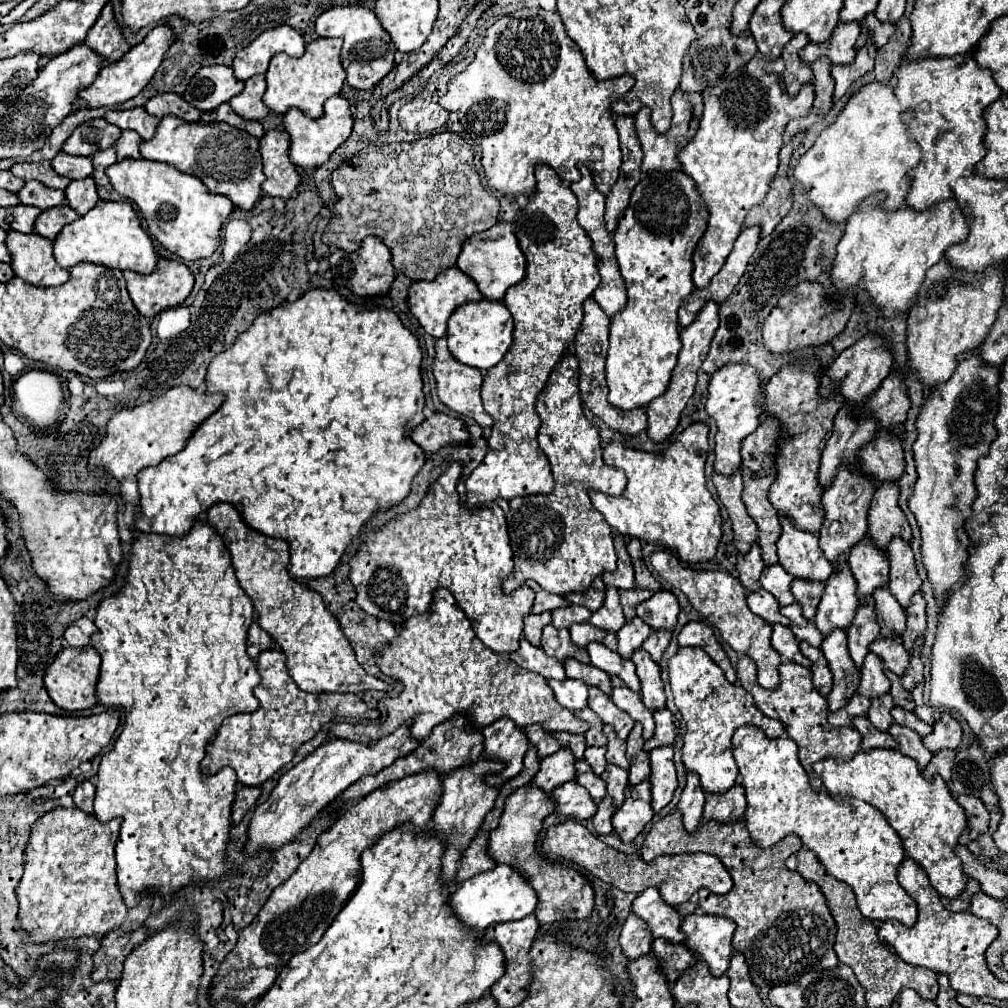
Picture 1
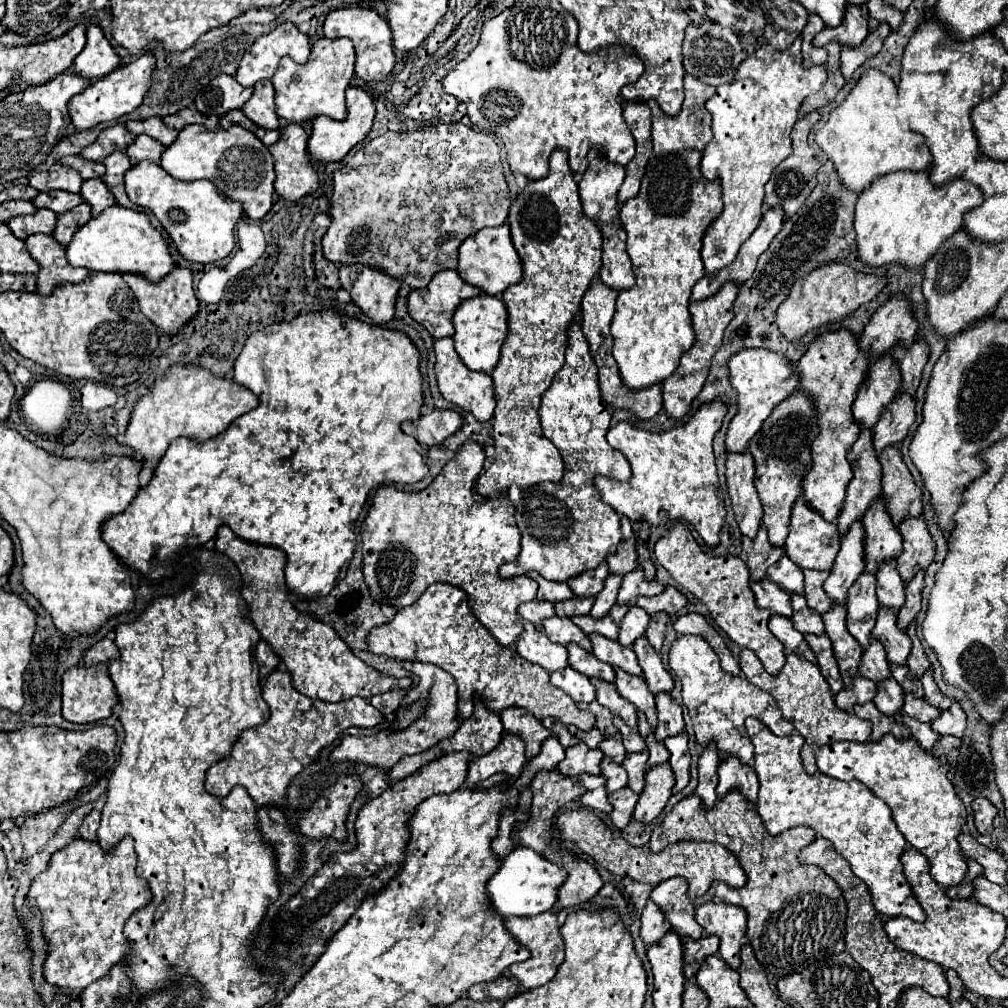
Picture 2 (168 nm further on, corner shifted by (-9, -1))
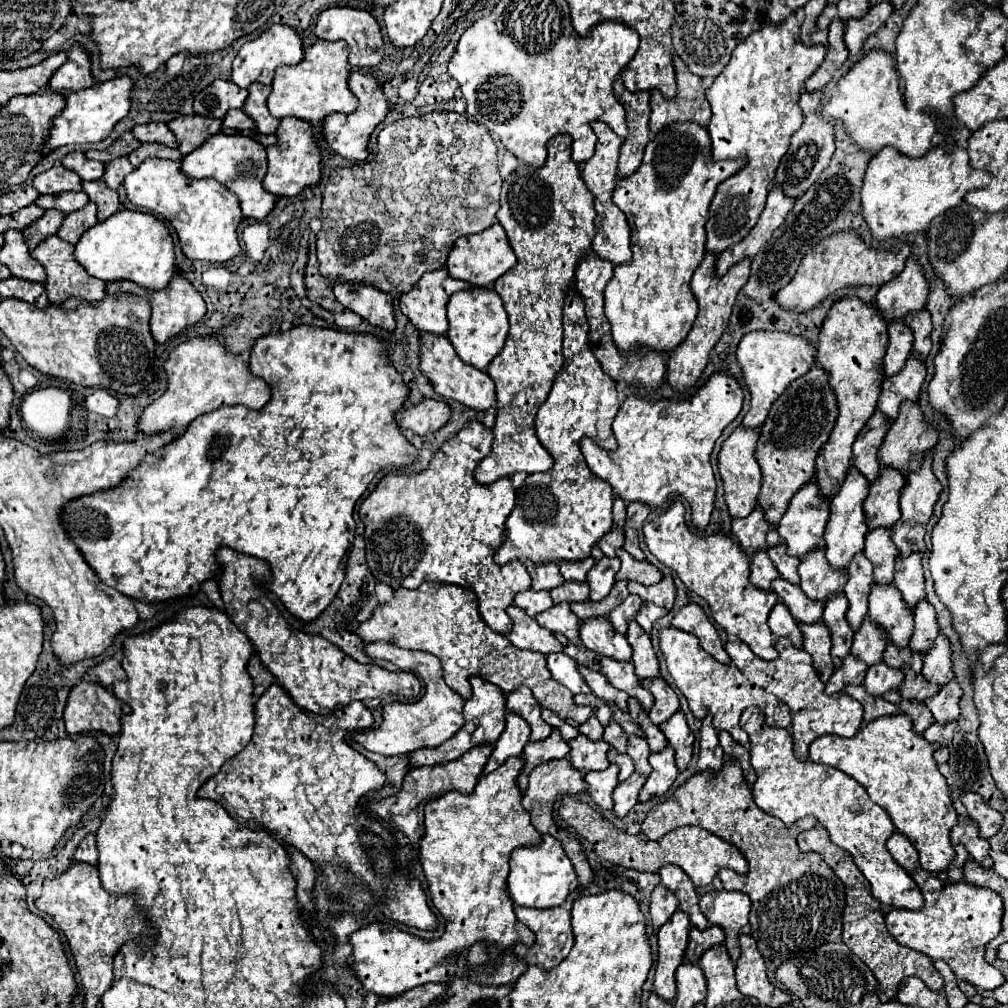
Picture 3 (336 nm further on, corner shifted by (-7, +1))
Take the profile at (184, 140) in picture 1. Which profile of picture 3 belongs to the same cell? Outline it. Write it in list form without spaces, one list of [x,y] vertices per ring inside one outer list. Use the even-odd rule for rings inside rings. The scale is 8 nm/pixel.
[[[215,133],[205,141],[205,145],[199,145],[193,149],[193,153],[185,155],[181,159],[181,171],[193,179],[215,179],[227,189],[231,189],[241,203],[241,211],[249,219],[261,221],[275,205],[275,195],[263,189],[263,179],[267,173],[267,153],[261,143],[257,143],[251,137],[243,135],[225,135]]]

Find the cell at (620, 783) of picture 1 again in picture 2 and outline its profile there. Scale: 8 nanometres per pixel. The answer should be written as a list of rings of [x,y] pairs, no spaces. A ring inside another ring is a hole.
[[[643,751],[643,753],[627,753],[627,757],[623,759],[623,765],[625,765],[627,773],[629,773],[629,783],[627,785],[635,793],[639,793],[643,789],[643,785],[645,785],[645,763],[647,763],[647,759],[649,759],[647,751]]]

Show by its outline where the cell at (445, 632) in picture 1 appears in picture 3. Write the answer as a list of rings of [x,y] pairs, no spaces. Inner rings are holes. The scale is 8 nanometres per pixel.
[[[421,583],[417,589],[397,589],[393,599],[385,605],[377,605],[371,619],[359,625],[359,637],[365,643],[387,641],[405,649],[419,649],[433,653],[443,663],[443,677],[447,685],[463,699],[471,697],[469,679],[481,675],[497,685],[503,693],[513,693],[521,685],[533,691],[533,697],[543,709],[551,709],[561,719],[573,719],[585,723],[593,711],[589,707],[577,707],[573,693],[557,683],[541,653],[517,649],[505,635],[491,631],[477,611],[477,597],[467,587],[447,583]]]

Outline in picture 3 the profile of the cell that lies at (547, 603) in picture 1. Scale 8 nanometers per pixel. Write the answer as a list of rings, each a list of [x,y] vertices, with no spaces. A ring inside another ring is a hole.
[[[525,563],[531,579],[533,579],[533,589],[535,591],[551,591],[557,585],[563,585],[565,579],[559,573],[559,565],[557,563],[547,563],[547,565],[533,565],[533,563]]]

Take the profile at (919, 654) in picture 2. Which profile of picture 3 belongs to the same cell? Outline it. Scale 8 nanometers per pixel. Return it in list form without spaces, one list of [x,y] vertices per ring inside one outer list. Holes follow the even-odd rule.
[[[923,599],[917,605],[917,609],[913,609],[913,615],[915,615],[915,629],[909,641],[909,649],[925,655],[929,653],[929,649],[933,649],[933,641],[939,635],[939,627],[935,621],[935,609],[927,599]]]

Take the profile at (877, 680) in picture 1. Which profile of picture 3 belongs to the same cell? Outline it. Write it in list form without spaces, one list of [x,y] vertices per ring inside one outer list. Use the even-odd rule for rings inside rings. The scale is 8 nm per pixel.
[[[865,619],[859,627],[859,631],[855,631],[851,655],[861,659],[867,667],[871,667],[875,663],[881,663],[883,661],[883,651],[887,647],[885,637],[887,635],[871,619]]]

